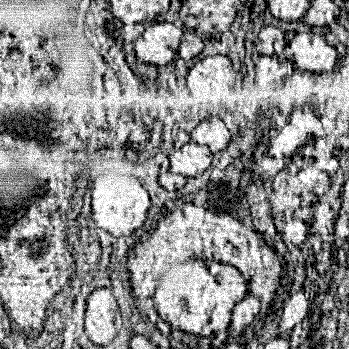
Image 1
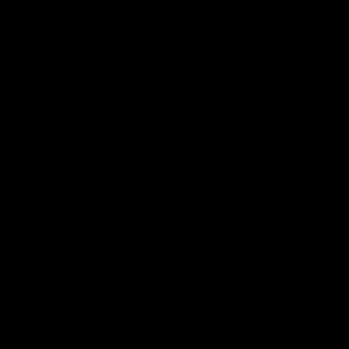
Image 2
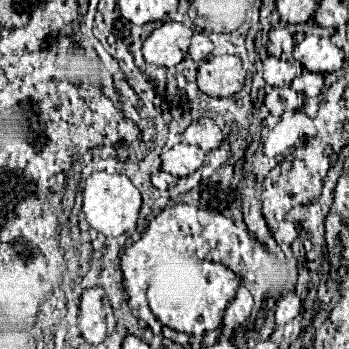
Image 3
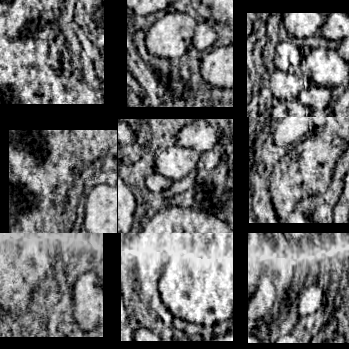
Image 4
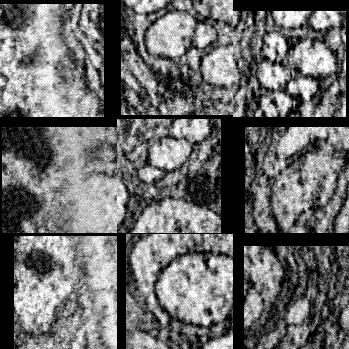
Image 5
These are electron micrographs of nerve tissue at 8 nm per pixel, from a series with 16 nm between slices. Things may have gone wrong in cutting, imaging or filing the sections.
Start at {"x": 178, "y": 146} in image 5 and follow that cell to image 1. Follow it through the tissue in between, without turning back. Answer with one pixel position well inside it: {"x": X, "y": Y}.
{"x": 192, "y": 160}

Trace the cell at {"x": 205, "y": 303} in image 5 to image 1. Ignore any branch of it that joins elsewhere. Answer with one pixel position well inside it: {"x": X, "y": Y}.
{"x": 197, "y": 297}

